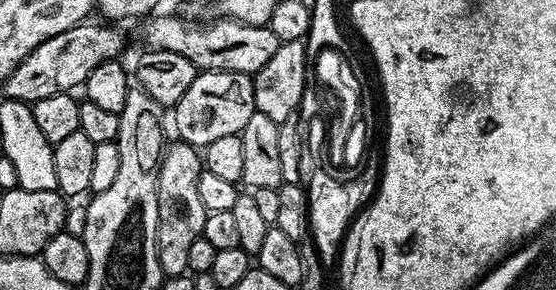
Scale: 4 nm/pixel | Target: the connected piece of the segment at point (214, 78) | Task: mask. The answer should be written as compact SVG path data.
M204 70L196 73L193 84L173 107L175 130L182 141L202 148L213 144L221 136L242 134L249 116L257 113L255 108L255 84L252 75L224 70Z

